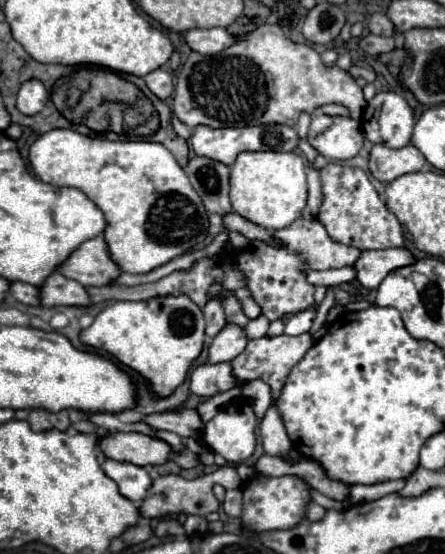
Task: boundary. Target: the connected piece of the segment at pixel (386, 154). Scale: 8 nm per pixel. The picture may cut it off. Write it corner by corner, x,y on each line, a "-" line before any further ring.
374,145
370,151
370,173
382,183
392,183
400,175
420,171
424,165
426,159
414,145
406,145
400,149

